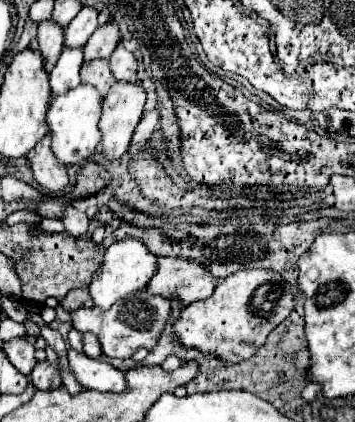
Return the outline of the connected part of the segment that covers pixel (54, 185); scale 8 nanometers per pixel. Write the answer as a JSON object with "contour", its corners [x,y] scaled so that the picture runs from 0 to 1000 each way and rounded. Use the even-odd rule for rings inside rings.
{"contour":[[[130,318],[90,360],[85,393],[96,408],[101,431],[135,450],[135,455],[175,455],[192,441],[192,412],[186,393],[169,389],[169,379],[152,370],[141,351],[141,318]]]}

